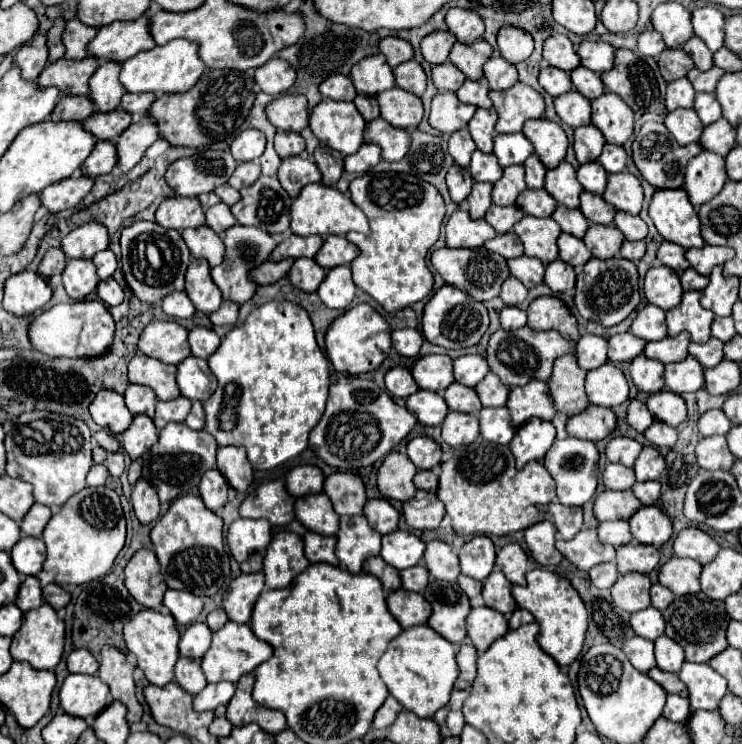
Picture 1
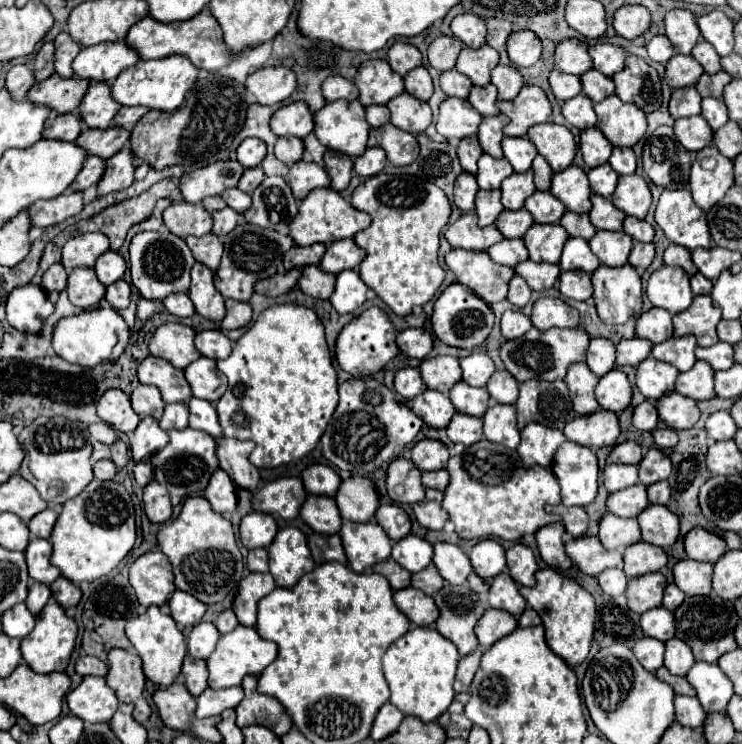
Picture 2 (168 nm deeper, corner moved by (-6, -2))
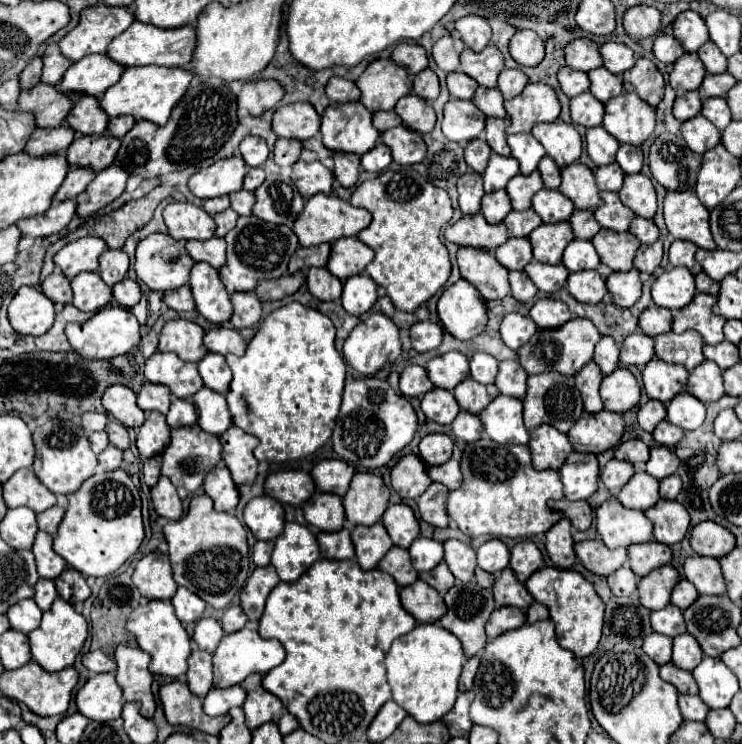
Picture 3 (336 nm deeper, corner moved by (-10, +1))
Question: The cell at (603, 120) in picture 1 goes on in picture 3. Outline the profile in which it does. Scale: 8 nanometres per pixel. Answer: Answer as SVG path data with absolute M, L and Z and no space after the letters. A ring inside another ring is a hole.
M623 92L605 102L603 128L621 144L641 146L655 128L655 110L633 92Z

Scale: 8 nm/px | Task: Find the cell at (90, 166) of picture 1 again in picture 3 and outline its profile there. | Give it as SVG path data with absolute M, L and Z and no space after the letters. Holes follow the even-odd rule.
M89 166L71 168L65 182L63 182L63 186L61 186L61 190L55 194L53 200L63 202L63 200L69 200L69 198L77 198L93 178L95 178L95 170L91 170Z

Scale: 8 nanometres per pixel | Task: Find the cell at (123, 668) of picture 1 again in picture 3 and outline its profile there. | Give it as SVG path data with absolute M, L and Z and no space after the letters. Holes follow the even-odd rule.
M117 646L117 684L123 688L123 698L127 702L141 702L141 714L151 718L155 712L155 698L151 694L153 676L149 672L149 654L141 648Z

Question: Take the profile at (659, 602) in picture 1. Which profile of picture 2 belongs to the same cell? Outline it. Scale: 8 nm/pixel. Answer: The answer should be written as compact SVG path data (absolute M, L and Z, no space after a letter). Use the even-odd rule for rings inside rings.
M671 583L671 585L667 585L667 589L665 589L663 607L665 607L665 609L669 609L669 611L675 611L675 609L683 603L683 599L685 599L683 591L681 591L675 583Z

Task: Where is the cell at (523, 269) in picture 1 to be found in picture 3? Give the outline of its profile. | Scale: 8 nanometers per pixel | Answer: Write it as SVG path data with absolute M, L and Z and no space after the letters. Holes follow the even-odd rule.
M535 260L525 266L525 272L541 292L557 292L565 286L565 280L569 276L569 270L563 264L553 266Z

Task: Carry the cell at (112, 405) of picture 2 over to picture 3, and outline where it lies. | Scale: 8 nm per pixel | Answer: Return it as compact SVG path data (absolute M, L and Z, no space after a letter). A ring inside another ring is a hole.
M123 384L109 386L103 394L105 410L127 428L139 428L145 420L143 410L135 402L135 392Z

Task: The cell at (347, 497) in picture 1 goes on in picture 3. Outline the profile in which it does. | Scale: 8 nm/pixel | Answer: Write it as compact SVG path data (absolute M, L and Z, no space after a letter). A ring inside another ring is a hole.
M357 472L351 480L347 494L343 496L345 516L357 526L373 526L381 520L389 502L389 488L381 476L369 472Z

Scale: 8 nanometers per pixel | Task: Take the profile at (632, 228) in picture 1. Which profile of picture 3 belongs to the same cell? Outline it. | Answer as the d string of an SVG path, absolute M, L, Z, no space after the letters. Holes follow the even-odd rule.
M635 216L631 226L629 226L629 232L635 234L643 244L653 244L657 238L659 238L659 228L653 220L645 220L641 216Z

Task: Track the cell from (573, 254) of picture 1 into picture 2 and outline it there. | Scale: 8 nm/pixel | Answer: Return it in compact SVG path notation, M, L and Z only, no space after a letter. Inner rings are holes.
M569 237L569 241L565 243L565 249L563 249L559 267L563 271L577 269L577 271L585 271L591 275L599 267L599 259L593 255L593 251L589 249L589 243L585 239Z

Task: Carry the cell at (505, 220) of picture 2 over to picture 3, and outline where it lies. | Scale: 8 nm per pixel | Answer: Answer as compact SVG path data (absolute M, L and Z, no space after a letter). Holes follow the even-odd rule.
M531 208L523 212L511 210L503 222L507 224L511 236L529 236L537 226L541 226L541 218Z

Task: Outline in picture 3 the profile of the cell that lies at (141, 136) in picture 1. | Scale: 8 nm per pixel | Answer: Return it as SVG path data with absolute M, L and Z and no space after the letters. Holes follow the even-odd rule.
M117 164L109 166L107 170L101 170L95 176L95 180L87 186L87 190L77 196L77 204L79 204L77 214L87 218L93 216L99 208L111 204L115 198L123 194L127 178L129 174Z

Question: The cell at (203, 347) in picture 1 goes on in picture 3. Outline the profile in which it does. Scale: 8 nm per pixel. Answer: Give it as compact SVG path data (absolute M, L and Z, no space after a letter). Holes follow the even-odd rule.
M223 326L209 330L203 338L203 344L209 352L217 352L217 354L241 356L245 352L245 340L239 336L239 332Z

